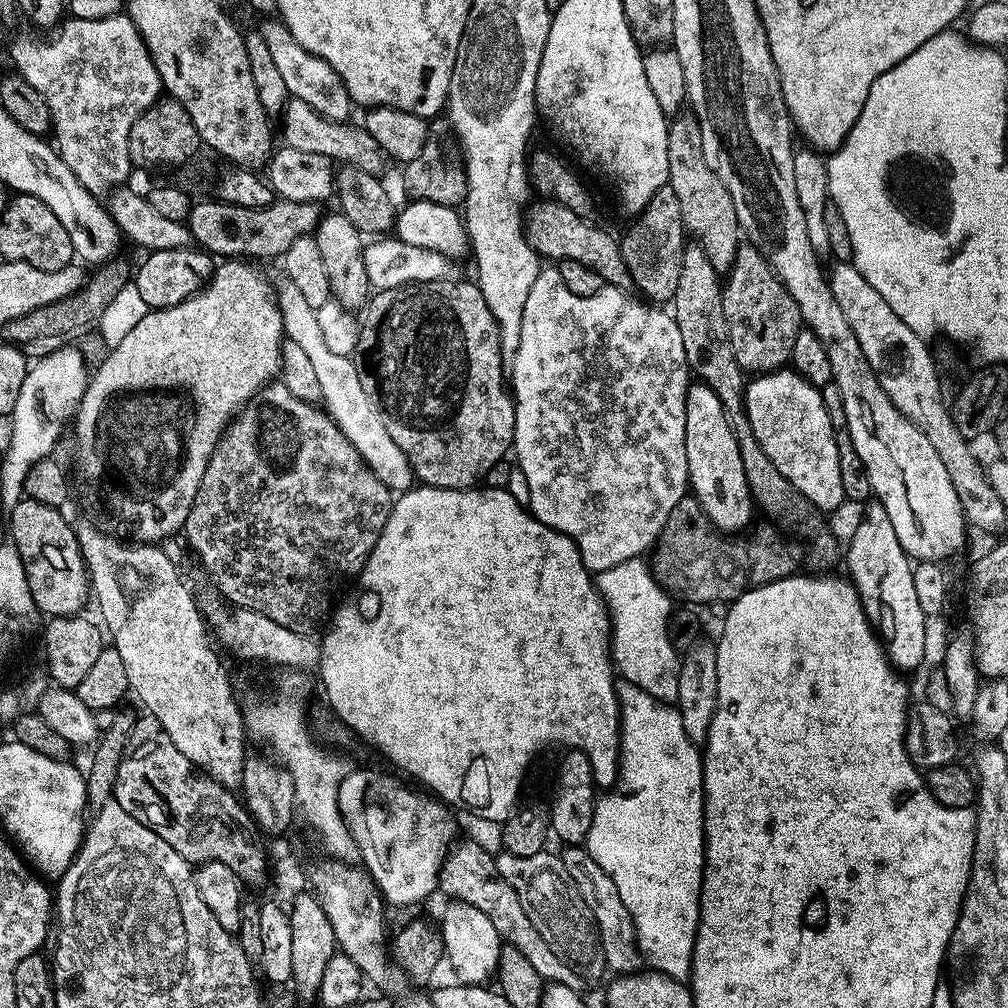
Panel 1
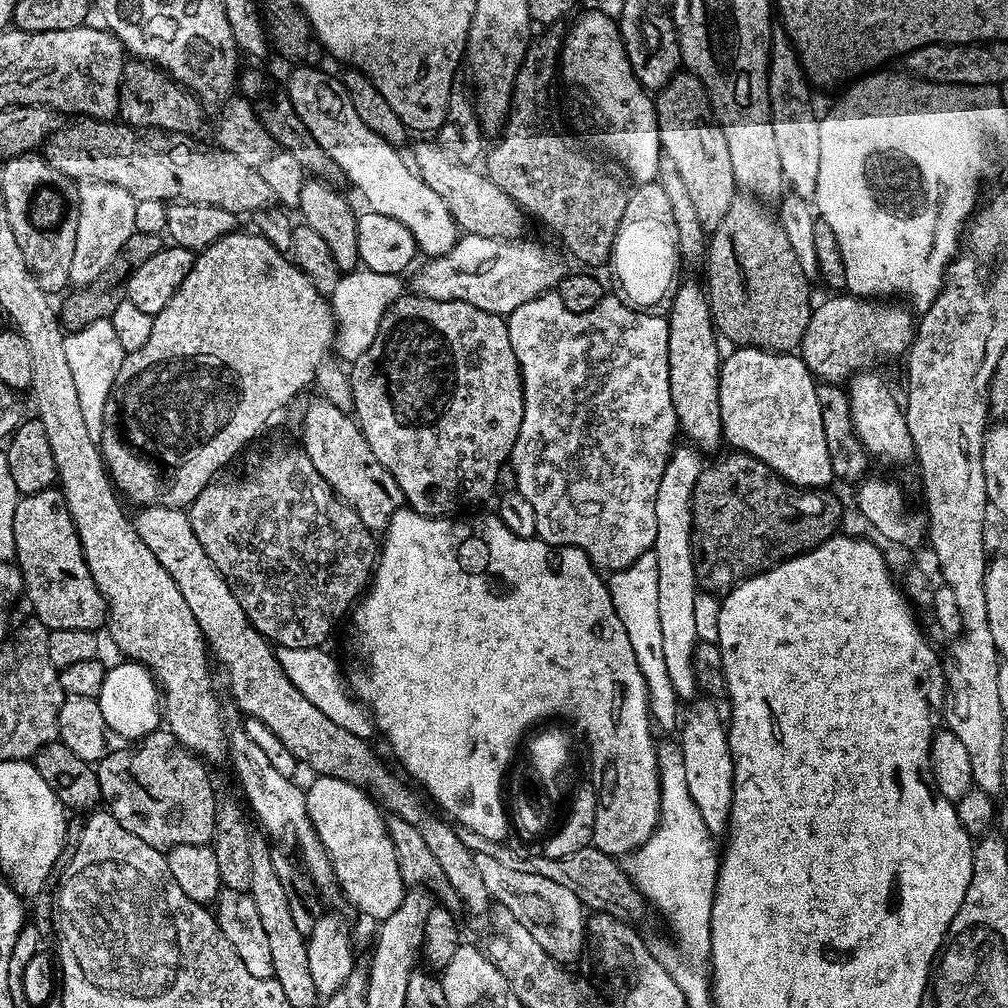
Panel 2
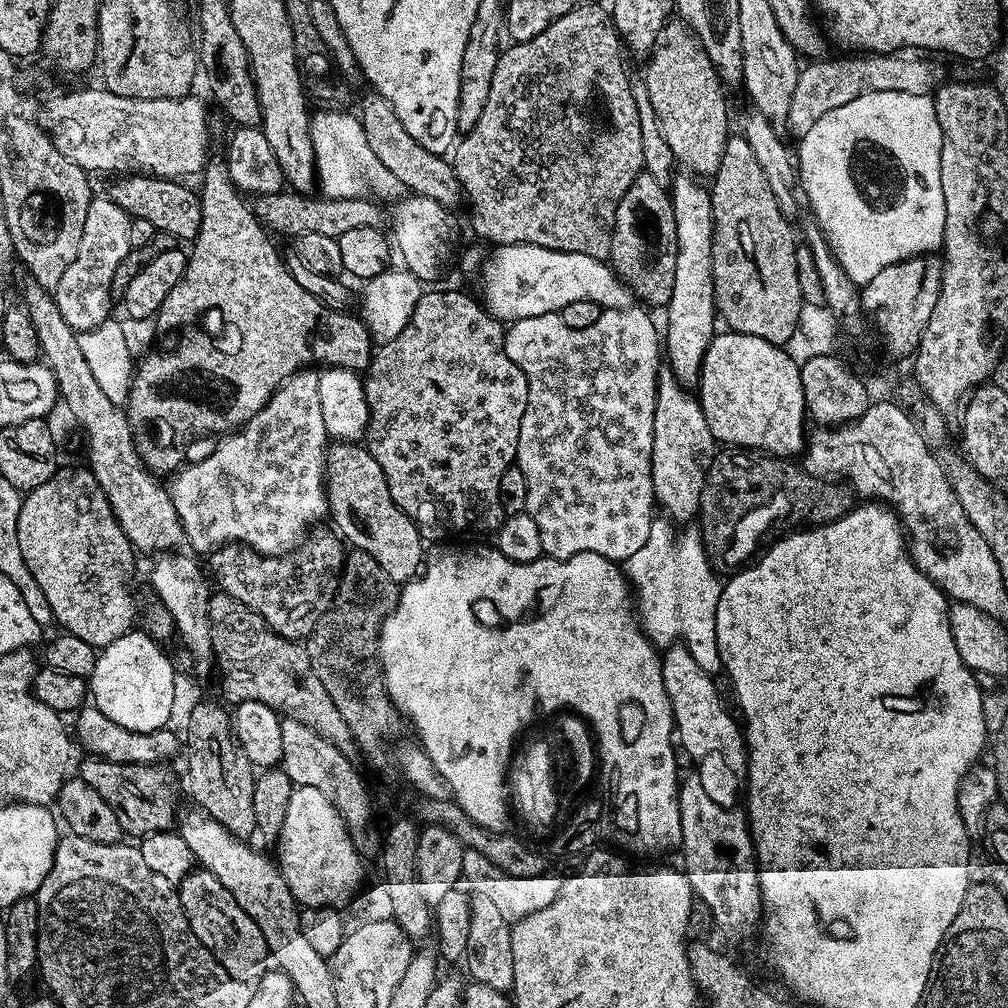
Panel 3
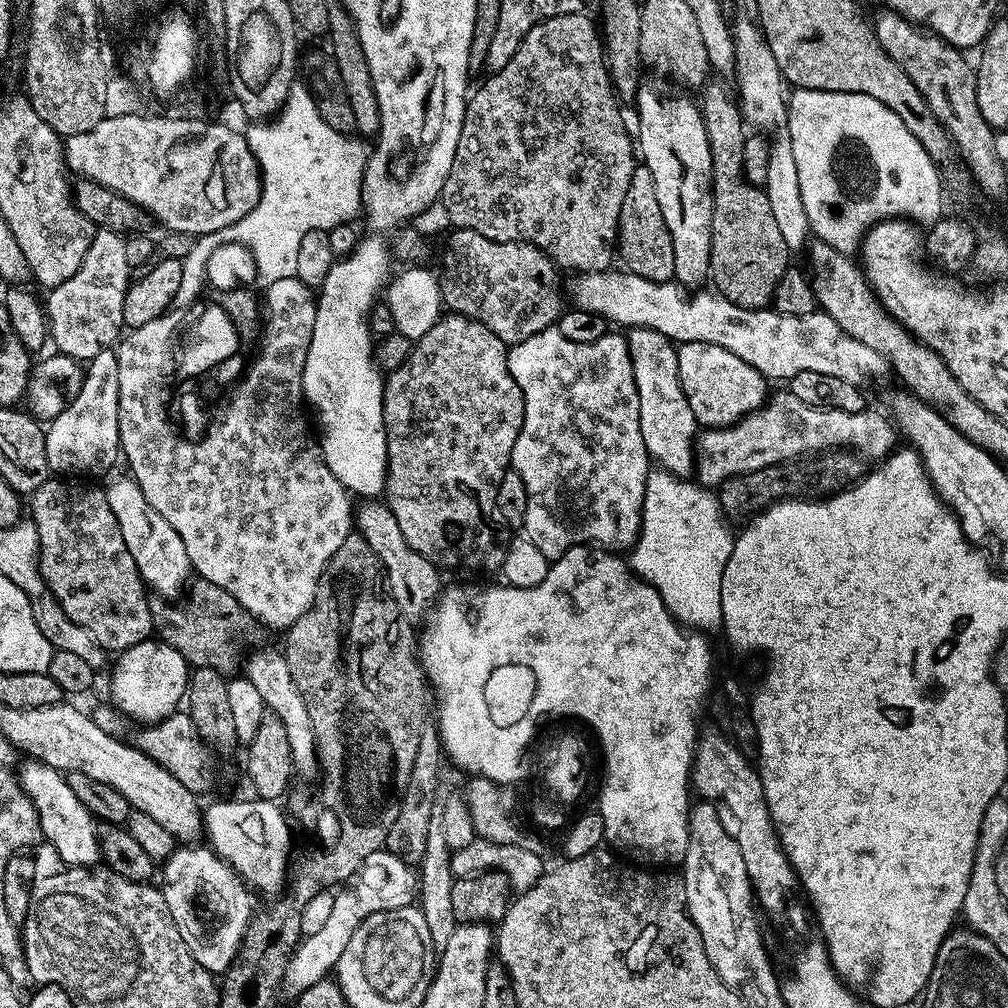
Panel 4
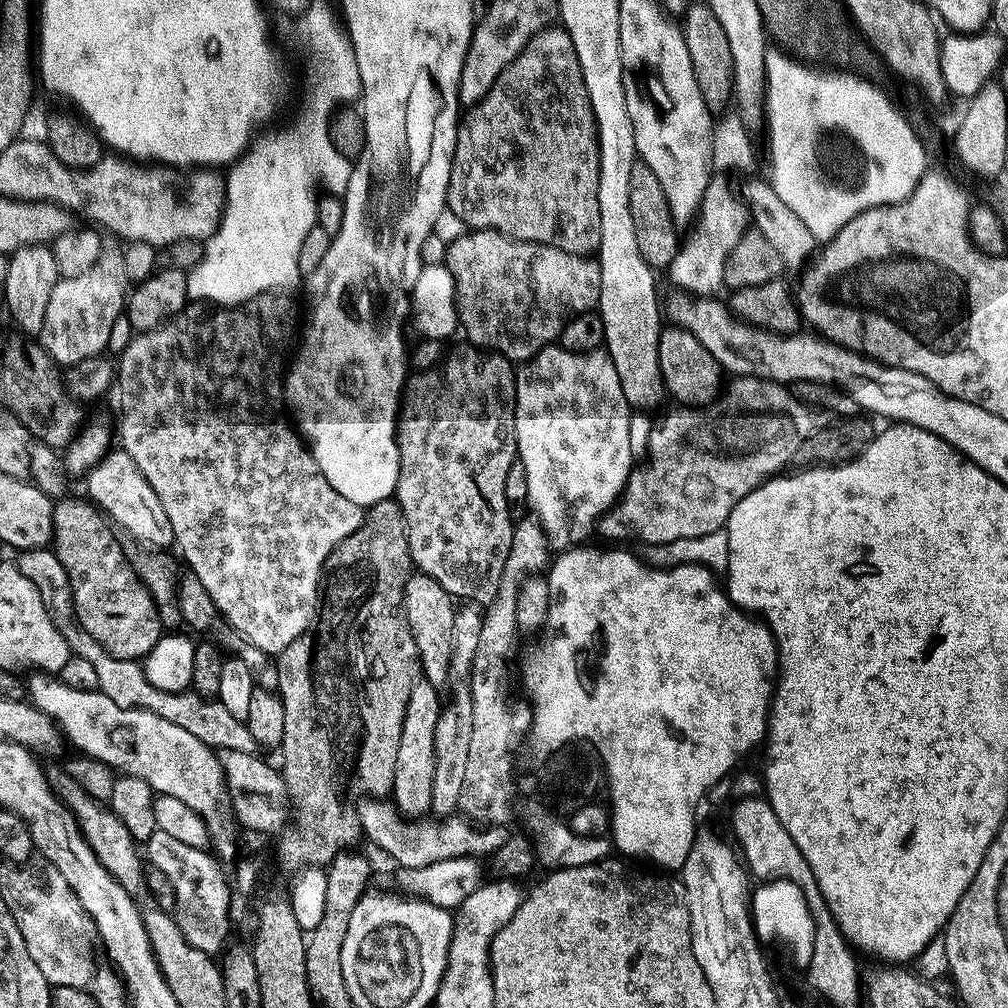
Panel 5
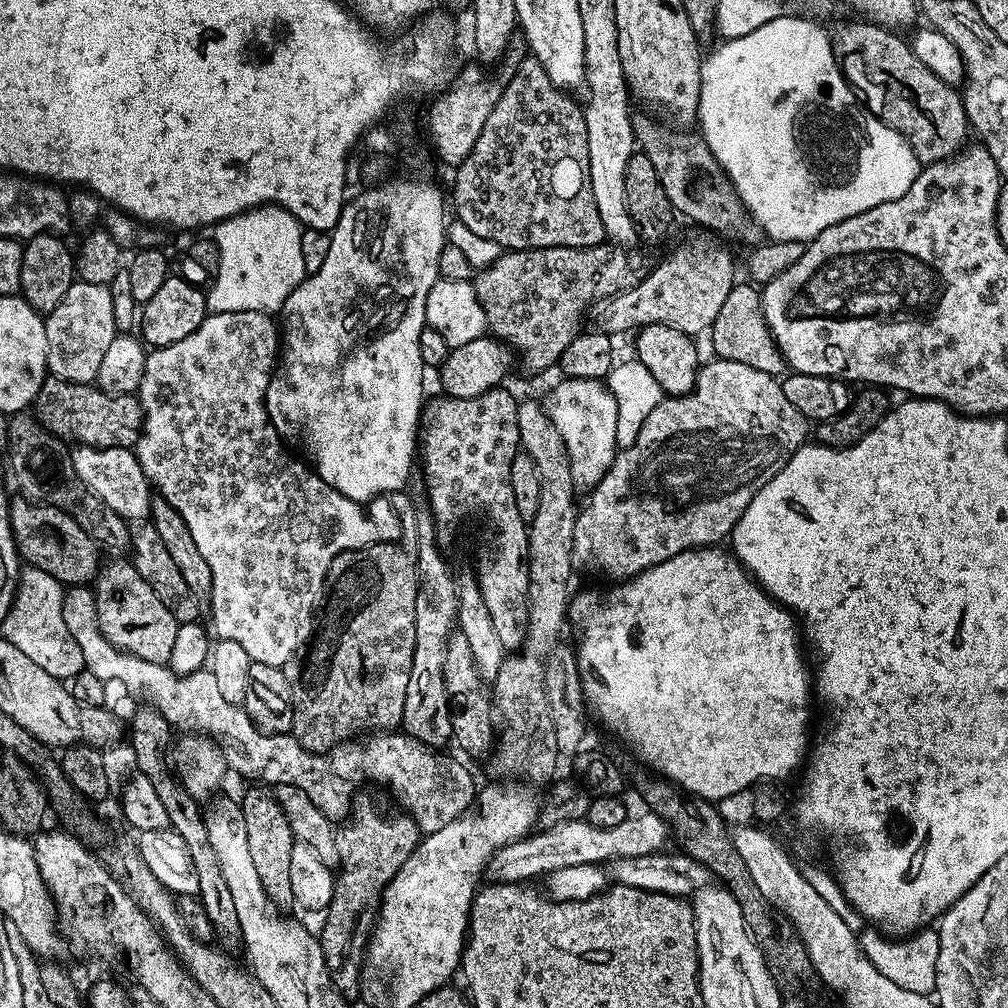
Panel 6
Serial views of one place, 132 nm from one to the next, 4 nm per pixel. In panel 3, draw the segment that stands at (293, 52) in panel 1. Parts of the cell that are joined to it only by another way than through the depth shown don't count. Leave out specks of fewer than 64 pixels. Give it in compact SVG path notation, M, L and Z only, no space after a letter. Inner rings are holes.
M413 194L407 198L409 200L399 201L400 208L390 212L390 229L392 228L395 247L396 244L400 247L400 252L404 255L402 264L407 271L413 272L421 282L436 280L452 260L452 251L456 248L456 220L448 213L451 211L437 201Z

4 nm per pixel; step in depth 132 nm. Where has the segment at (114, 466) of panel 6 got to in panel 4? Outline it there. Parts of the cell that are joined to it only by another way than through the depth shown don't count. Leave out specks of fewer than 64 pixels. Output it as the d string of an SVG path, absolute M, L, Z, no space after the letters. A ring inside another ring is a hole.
M124 474L121 480L107 485L106 495L110 510L114 510L114 518L118 518L122 542L126 542L126 550L130 550L130 558L134 558L134 566L138 566L145 585L160 597L179 597L176 595L185 591L194 569L186 554L186 546L182 546L182 538L178 538L178 530L174 530L174 526L170 526L170 522L166 522L150 502L146 502L146 494L142 494L138 482L131 475Z

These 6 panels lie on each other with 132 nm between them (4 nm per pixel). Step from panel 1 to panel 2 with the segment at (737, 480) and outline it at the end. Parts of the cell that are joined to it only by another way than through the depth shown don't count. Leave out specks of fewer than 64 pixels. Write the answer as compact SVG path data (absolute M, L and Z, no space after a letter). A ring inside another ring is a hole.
M688 280L677 287L672 306L666 313L668 329L670 330L670 398L674 402L674 414L678 421L679 431L683 439L692 447L700 449L701 453L709 454L724 440L722 428L722 410L718 408L718 378L722 363L722 351L716 345L718 333L712 322L712 311L708 305L705 289L694 281Z

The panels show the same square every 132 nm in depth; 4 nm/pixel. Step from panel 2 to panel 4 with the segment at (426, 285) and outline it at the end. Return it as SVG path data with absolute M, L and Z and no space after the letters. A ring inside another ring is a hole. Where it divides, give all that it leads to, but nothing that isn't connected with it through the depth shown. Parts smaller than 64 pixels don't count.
M627 270L616 271L573 275L571 303L603 316L613 325L649 328L677 345L686 342L717 344L738 354L742 362L750 362L772 382L787 382L794 374L802 374L802 370L818 370L820 374L834 374L834 378L864 386L871 376L885 371L884 357L842 331L838 322L825 312L817 310L795 316L782 314L771 307L743 308L712 290L696 290L690 295L689 289L672 280L654 282Z

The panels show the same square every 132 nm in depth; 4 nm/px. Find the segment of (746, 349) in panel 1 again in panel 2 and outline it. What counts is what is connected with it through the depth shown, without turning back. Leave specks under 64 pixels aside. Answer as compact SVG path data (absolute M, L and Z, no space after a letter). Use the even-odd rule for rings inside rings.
M737 194L730 202L722 222L718 222L718 226L707 237L706 295L712 311L712 322L723 339L725 336L733 340L733 345L745 348L765 348L767 352L792 354L799 349L806 322L810 322L814 307L812 292L808 289L810 278L802 266L798 266L798 258L794 258L794 250L790 250L790 242L777 219L773 215L771 217L764 208L767 208L765 201L747 194Z

